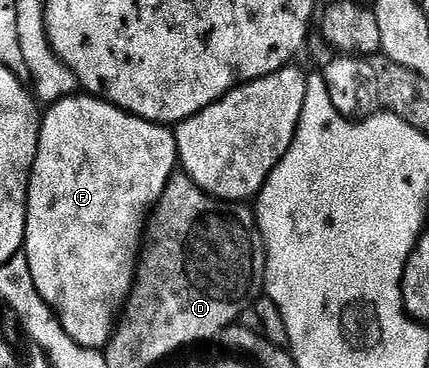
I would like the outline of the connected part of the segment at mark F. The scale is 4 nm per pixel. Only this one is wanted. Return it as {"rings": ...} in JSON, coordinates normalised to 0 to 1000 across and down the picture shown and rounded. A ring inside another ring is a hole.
{"rings":[[[172,255],[159,261],[154,272],[138,274],[135,283],[112,285],[96,329],[96,372],[86,399],[86,427],[77,443],[77,470],[68,478],[68,557],[54,682],[72,723],[72,755],[82,755],[82,777],[91,799],[124,834],[124,851],[138,864],[147,897],[156,897],[156,908],[166,908],[166,918],[175,918],[184,940],[235,951],[263,916],[263,894],[301,810],[301,793],[310,785],[310,755],[319,747],[347,582],[366,557],[366,543],[380,527],[415,446],[413,372],[401,345],[326,326],[324,318],[289,304],[284,293],[247,283],[242,272],[228,272],[224,261],[205,255]]]}

